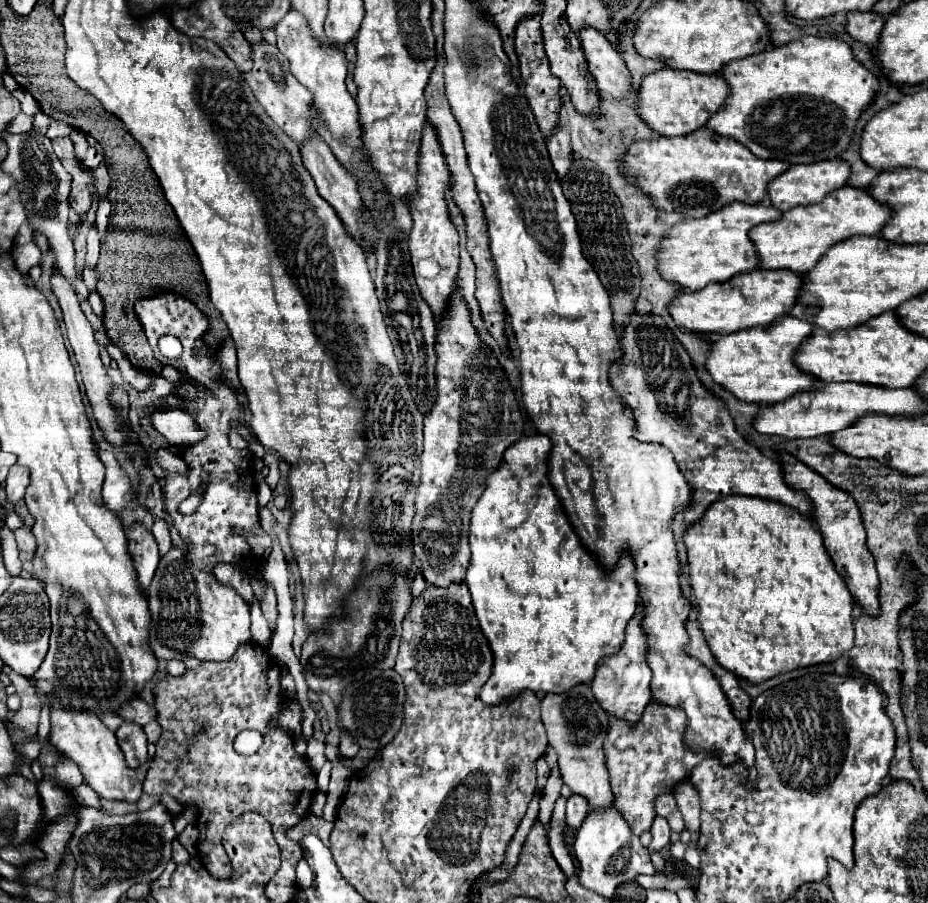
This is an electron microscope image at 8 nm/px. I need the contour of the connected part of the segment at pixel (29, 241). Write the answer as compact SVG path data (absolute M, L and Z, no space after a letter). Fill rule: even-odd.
M30 222L22 224L20 234L14 238L12 256L14 256L16 266L18 266L24 274L28 274L28 270L40 262L42 252L40 252L40 248L38 248L36 242L34 242L34 230L30 228Z

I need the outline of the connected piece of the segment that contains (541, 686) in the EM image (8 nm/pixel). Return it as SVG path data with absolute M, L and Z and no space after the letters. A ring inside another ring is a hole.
M546 436L522 438L510 446L502 456L502 464L488 476L486 490L472 508L472 558L465 581L472 594L478 624L494 656L490 680L480 692L484 704L504 704L524 690L548 694L566 692L574 684L588 684L596 672L596 664L620 650L626 624L638 606L638 584L630 556L622 556L614 572L606 574L582 546L564 514L562 502L548 480L550 447L552 443Z

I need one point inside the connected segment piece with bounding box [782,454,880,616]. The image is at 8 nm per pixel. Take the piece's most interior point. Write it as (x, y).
(835, 514)

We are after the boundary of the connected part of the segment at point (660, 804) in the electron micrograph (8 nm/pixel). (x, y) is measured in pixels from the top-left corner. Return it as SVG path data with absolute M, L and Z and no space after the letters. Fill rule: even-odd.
M664 794L664 796L658 796L658 800L654 800L654 810L658 816L668 816L670 812L676 812L676 800L672 794Z

